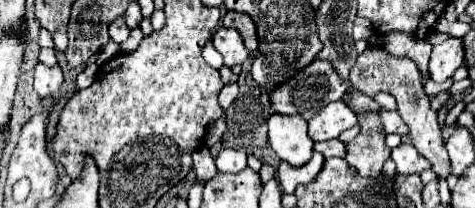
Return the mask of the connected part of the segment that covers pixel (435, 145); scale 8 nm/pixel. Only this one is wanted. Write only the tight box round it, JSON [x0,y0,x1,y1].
[351,47,449,177]

